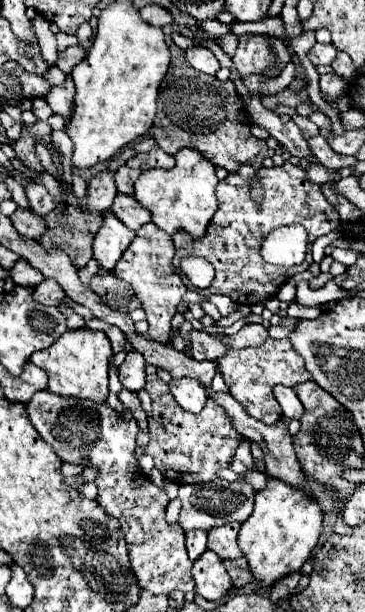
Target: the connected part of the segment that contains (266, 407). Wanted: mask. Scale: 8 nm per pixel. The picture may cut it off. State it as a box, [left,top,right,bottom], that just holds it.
[219,338,311,424]

